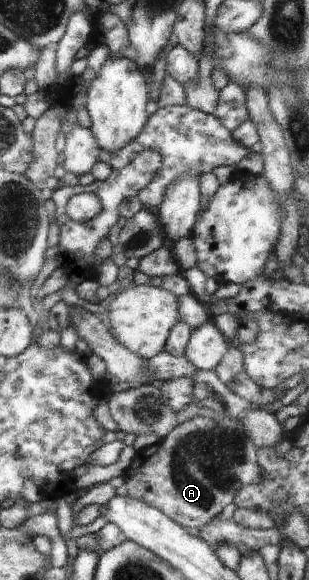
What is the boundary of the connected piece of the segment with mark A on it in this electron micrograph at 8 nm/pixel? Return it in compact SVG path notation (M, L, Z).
M222 410L216 420L198 415L177 425L160 442L137 451L122 477L130 499L156 508L186 529L200 529L233 502L242 485L259 484L263 471L258 467L256 452L239 418L229 418Z

